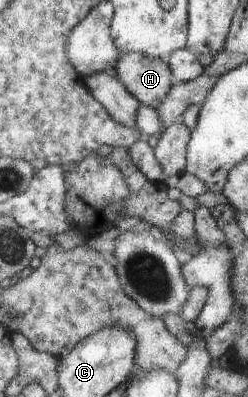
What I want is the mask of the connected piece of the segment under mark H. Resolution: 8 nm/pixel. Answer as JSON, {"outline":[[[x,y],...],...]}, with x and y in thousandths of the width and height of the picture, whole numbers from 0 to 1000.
{"outline":[[[488,131],[456,176],[536,244],[617,275],[649,264],[706,209],[677,159],[569,134]]]}

